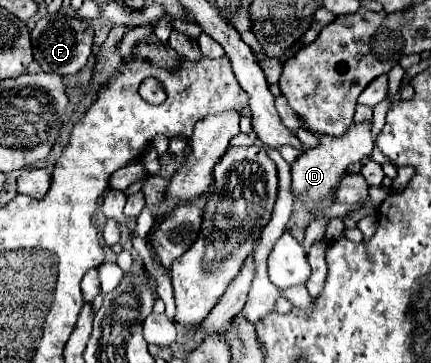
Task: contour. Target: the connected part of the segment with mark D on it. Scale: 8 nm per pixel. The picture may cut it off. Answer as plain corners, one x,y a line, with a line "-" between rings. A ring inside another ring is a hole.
370,123
352,125
348,135
344,135
340,139
320,139
318,147
306,149
290,165
290,173
292,173
290,189
292,189
292,193
296,193
296,199
300,199
300,201
316,201
316,199
330,197
340,175
346,173
348,165
362,161
364,157
370,155
372,149
374,149
374,143
372,143
372,135
370,135

